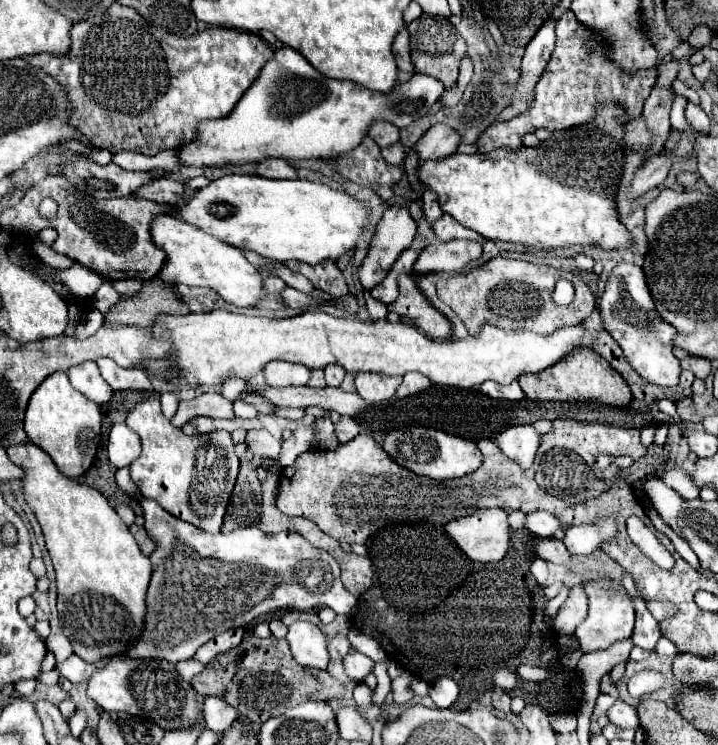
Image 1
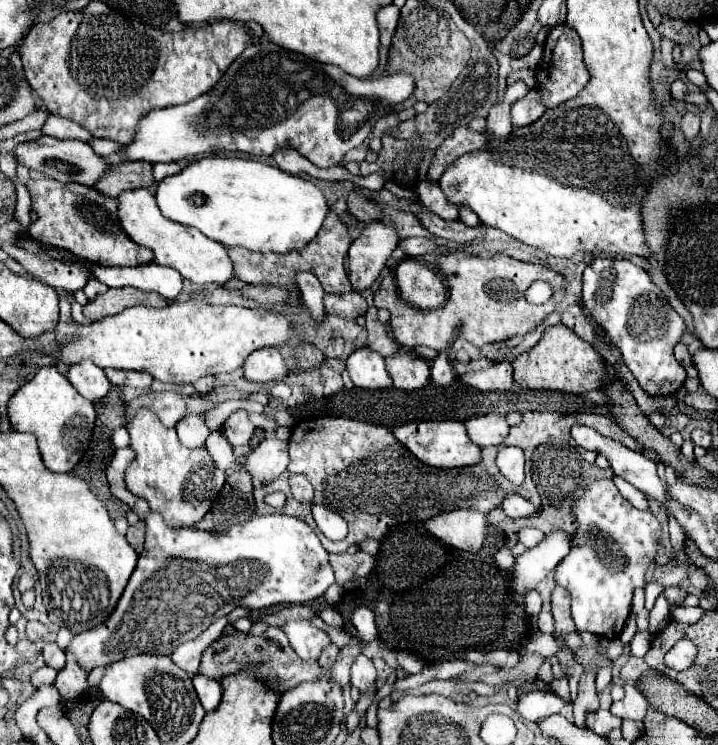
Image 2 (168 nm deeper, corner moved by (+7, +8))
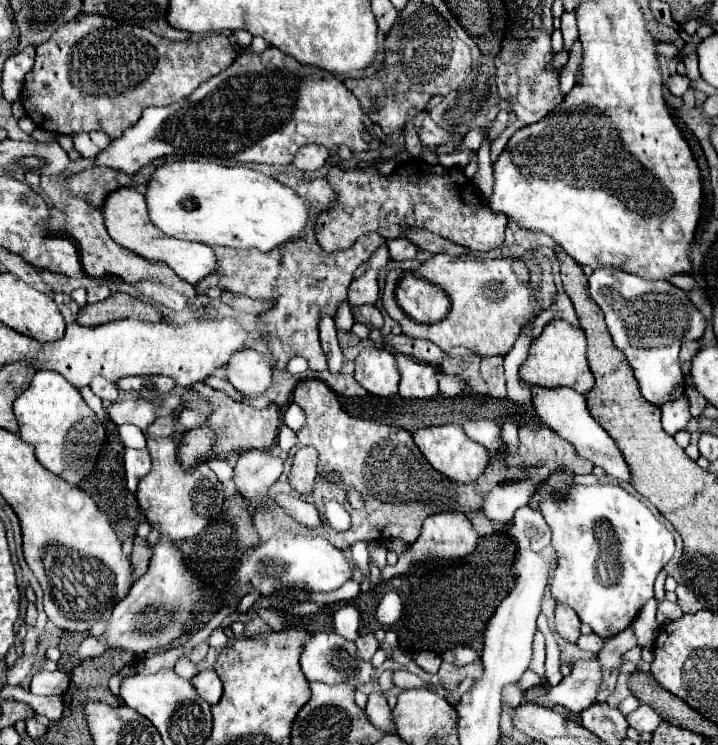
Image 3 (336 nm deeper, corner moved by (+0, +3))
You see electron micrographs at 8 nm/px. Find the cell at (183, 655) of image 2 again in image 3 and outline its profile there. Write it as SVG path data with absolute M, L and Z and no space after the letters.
M181 658L181 660L175 664L175 674L181 676L181 678L185 678L185 680L189 680L193 674L197 674L197 668L195 668L195 664L193 664L191 660Z

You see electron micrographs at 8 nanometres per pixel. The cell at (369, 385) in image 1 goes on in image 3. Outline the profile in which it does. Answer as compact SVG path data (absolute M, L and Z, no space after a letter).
M365 348L355 358L355 380L375 396L393 396L397 394L399 384L399 370L395 366L395 354L387 348Z

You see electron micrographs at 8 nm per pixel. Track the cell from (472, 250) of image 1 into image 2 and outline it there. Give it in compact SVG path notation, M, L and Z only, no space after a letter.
M410 237L400 241L400 249L408 255L408 257L420 257L426 253L434 253L436 251L436 243L426 239L426 237Z

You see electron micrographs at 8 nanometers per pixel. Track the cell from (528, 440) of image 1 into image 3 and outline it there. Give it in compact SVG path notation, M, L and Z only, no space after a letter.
M469 420L463 424L465 434L483 444L487 450L497 450L501 446L501 426L493 420Z

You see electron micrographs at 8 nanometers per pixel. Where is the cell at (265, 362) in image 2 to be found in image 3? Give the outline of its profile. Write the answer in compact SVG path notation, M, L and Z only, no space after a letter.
M239 350L225 366L227 380L245 396L259 396L271 384L271 360L255 350Z

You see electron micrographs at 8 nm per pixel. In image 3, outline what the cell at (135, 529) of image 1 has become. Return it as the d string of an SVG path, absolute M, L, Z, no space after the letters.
M135 538L133 540L133 552L131 552L131 576L133 580L139 580L149 566L149 546L145 540Z

